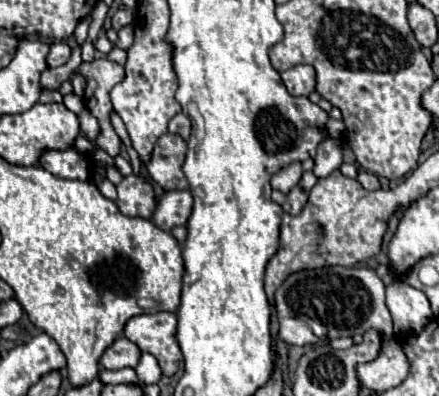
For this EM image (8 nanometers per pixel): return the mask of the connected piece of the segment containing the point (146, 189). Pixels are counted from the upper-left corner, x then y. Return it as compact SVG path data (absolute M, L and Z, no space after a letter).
M126 176L118 184L118 198L116 204L122 214L126 216L140 216L150 218L154 210L154 190L146 184L140 176Z

